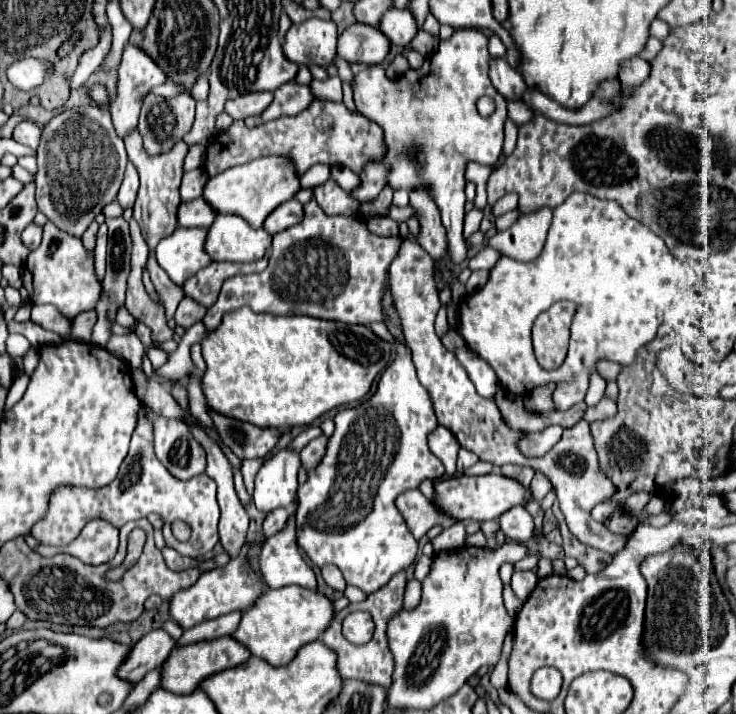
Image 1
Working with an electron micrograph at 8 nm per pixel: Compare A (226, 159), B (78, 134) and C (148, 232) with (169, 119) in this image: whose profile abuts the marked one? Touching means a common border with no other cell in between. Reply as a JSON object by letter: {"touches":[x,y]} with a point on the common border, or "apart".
{"A":"apart","B":"apart","C":{"touches":[156,155]}}

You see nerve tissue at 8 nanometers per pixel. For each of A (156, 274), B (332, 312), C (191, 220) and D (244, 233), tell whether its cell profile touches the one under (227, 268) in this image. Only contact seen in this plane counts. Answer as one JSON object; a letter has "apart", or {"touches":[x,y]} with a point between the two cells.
{"A":{"touches":[182,291]},"B":{"touches":[239,274]},"C":"apart","D":{"touches":[239,262]}}

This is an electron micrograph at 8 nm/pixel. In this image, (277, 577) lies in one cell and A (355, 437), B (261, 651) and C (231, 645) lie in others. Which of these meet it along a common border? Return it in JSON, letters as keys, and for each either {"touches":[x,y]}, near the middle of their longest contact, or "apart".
{"A":{"touches":[295,532]},"B":{"touches":[293,584]},"C":"apart"}

